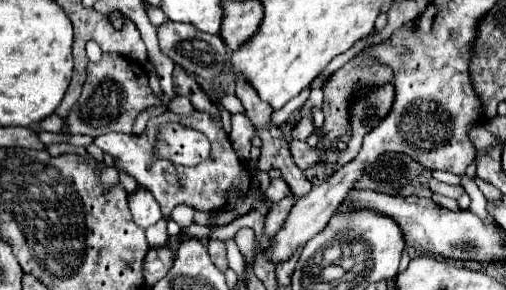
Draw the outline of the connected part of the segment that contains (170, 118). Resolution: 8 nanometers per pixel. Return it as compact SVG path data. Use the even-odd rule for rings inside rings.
M163 112L147 122L147 130L141 136L109 132L103 136L95 136L93 144L99 146L113 160L113 166L117 172L125 172L125 174L133 176L143 188L147 188L155 196L155 200L161 206L163 216L169 216L171 210L183 202L193 206L195 210L203 210L203 212L219 210L225 204L225 194L229 188L241 188L245 194L251 184L249 176L245 176L247 170L245 170L243 162L237 158L237 154L233 152L223 126L213 124L213 120L209 120L209 116L205 116L201 112L195 112L193 118L183 118L175 112ZM163 122L183 122L185 126L189 126L193 130L197 128L199 132L203 132L211 142L209 158L197 166L179 166L179 164L173 164L171 160L157 158L155 146L159 140L159 124L163 124Z

